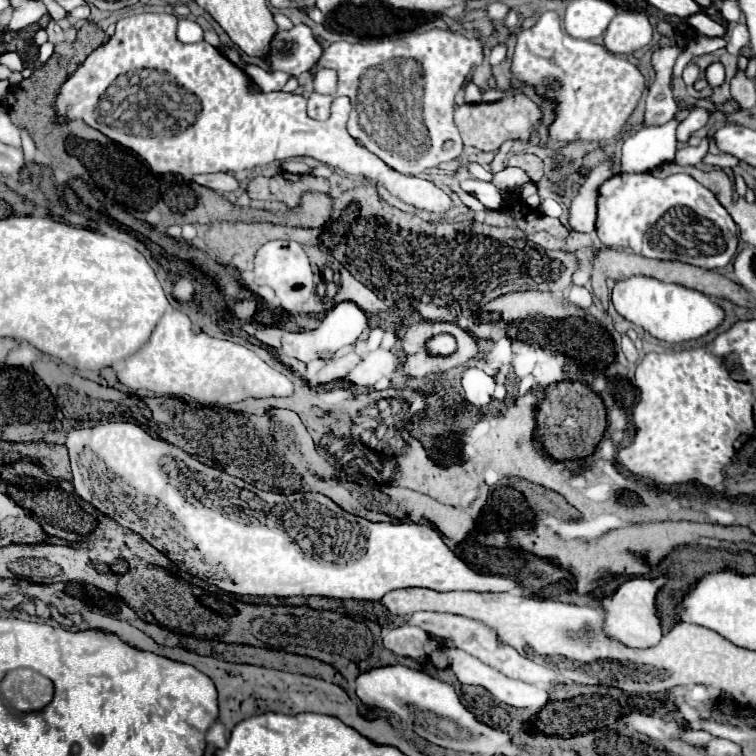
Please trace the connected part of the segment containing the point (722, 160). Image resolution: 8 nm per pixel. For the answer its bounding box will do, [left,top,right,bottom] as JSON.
[703,139,740,169]

